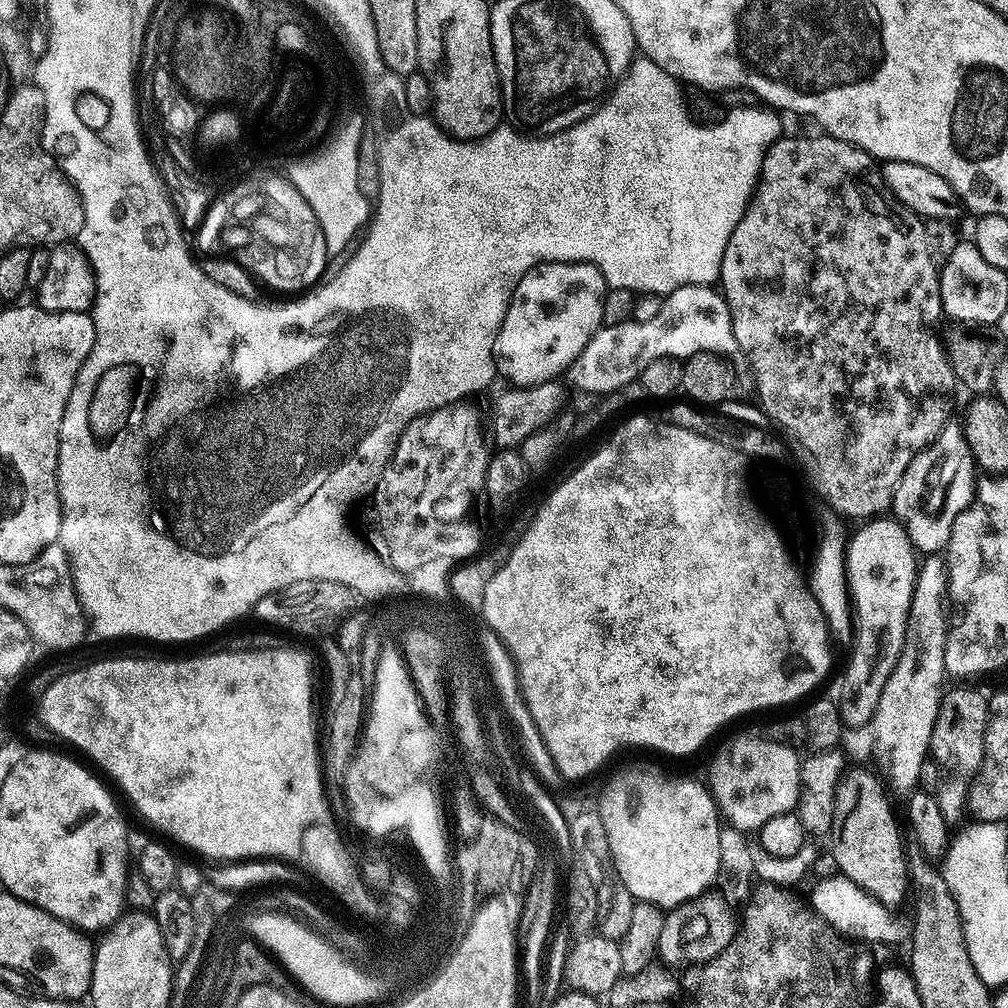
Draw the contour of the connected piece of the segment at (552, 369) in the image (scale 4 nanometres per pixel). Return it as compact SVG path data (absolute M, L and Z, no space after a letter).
M538 264L518 282L508 303L506 318L496 335L494 354L496 370L505 376L509 385L517 388L532 388L563 377L568 367L582 354L586 342L603 325L603 302L606 293L604 275L593 264Z

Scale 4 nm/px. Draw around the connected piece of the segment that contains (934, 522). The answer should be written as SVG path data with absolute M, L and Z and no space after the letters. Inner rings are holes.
M945 427L936 441L906 466L906 474L902 474L902 482L892 499L891 515L903 524L920 554L943 553L952 537L954 522L978 496L978 469L968 437L961 429L959 432L952 427Z

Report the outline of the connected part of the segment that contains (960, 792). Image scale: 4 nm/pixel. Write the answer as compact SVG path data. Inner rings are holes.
M956 686L956 689L945 691L938 718L934 718L934 730L930 734L928 751L931 759L940 768L940 789L935 792L938 806L941 807L942 817L950 826L965 815L969 815L968 796L972 793L972 784L980 774L984 761L984 739L988 729L987 695L974 692L968 686Z

